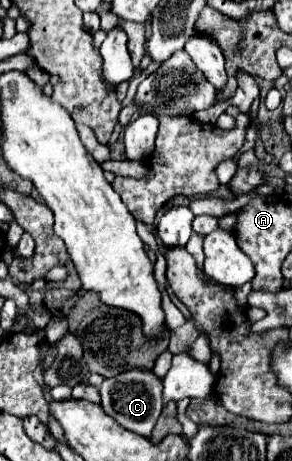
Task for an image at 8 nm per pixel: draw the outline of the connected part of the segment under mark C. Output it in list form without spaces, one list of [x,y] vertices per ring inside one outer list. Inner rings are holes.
[[[125,371],[115,379],[103,381],[103,385],[99,387],[101,407],[109,417],[113,417],[127,431],[133,431],[143,437],[151,437],[151,431],[163,409],[161,389],[163,389],[163,381],[157,379],[153,371]]]

